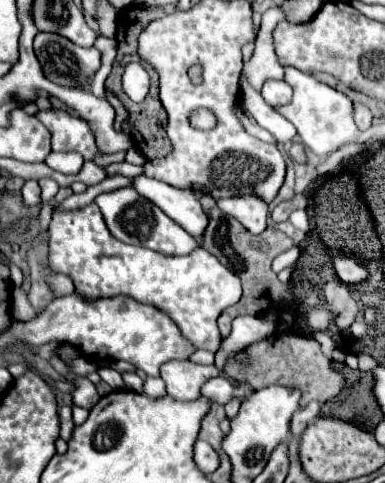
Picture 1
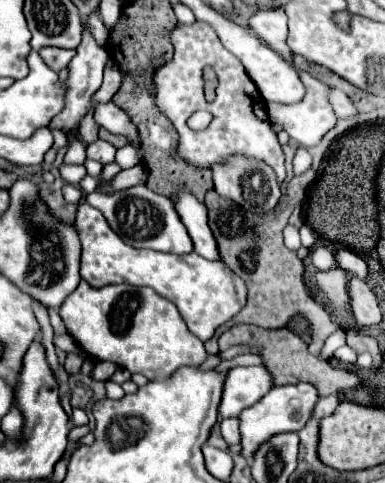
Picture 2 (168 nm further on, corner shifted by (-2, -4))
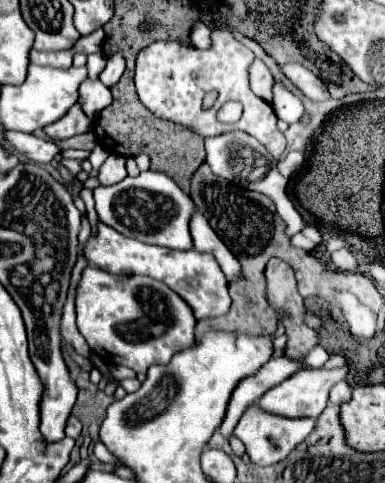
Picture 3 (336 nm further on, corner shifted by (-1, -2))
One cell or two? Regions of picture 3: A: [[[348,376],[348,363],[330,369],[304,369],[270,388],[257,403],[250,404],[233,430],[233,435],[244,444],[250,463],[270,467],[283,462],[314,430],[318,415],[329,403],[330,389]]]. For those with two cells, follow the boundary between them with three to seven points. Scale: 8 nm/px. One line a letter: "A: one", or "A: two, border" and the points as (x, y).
A: two, border (256, 403), (267, 411), (281, 416), (309, 416), (315, 419)

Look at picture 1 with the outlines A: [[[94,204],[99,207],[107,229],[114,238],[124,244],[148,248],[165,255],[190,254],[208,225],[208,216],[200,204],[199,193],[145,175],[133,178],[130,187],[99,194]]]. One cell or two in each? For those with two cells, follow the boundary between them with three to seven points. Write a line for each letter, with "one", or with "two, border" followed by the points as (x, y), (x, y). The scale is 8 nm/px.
A: two, border (131, 186), (139, 194), (160, 207), (197, 239)

